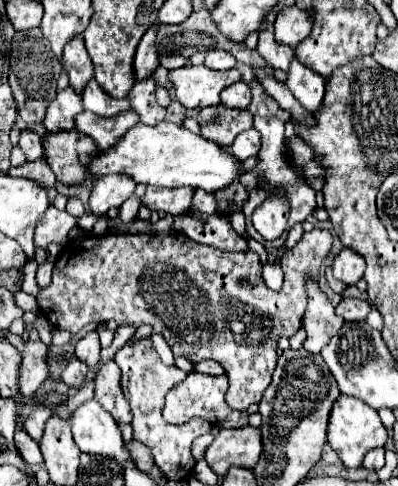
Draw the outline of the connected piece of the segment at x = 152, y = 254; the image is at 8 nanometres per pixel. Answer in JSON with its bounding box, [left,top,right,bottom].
[37,228,333,410]

